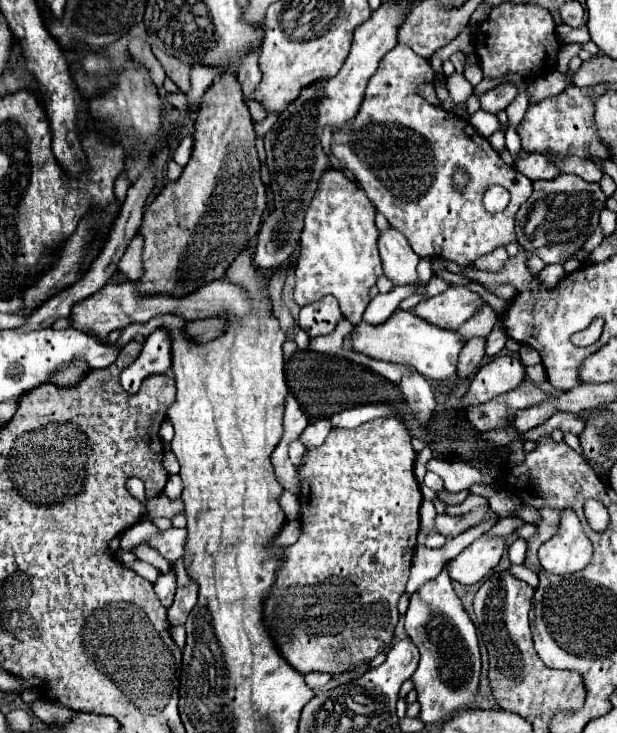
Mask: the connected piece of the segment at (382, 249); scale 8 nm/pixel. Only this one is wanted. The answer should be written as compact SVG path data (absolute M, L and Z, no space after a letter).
M389 226L379 234L377 240L379 256L383 262L383 274L395 284L417 284L419 256L407 244L407 238L397 228Z

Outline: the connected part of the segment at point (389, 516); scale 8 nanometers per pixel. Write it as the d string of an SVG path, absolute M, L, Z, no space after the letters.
M377 418L371 422L361 424L359 428L347 430L347 428L333 428L325 442L315 448L307 448L307 452L301 458L301 464L297 466L297 478L299 478L299 516L303 516L301 522L301 534L295 544L283 548L283 562L277 570L275 584L271 586L269 594L263 600L263 624L279 650L279 654L301 674L307 672L351 672L361 666L367 666L379 652L387 650L393 638L395 624L399 620L397 602L401 594L405 592L405 584L409 578L411 568L411 556L415 550L415 538L419 532L419 508L421 508L421 492L419 484L413 474L413 462L415 462L415 450L411 448L411 436L407 428L397 418Z

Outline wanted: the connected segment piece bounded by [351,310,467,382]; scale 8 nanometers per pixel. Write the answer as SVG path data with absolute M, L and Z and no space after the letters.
M395 310L393 316L381 326L371 326L367 322L361 322L351 332L351 344L353 344L353 350L363 352L371 358L397 362L397 364L403 362L403 364L417 368L417 372L423 374L425 378L443 382L443 380L455 380L459 354L463 346L467 344L467 340L459 336L459 332L437 328L435 324L415 316L413 312Z

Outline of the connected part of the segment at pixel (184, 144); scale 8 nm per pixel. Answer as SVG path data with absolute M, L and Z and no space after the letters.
M185 134L173 154L173 160L181 166L185 166L189 162L189 156L191 156L191 150L193 150L193 136L191 134Z

